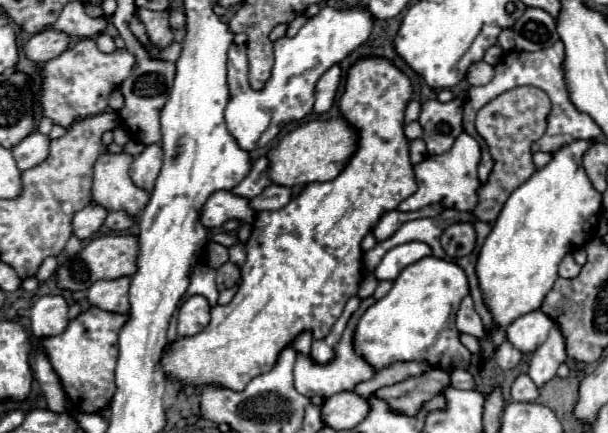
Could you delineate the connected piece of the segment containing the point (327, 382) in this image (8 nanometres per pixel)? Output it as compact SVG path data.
M373 298L361 300L359 310L351 316L351 320L349 320L349 324L347 324L347 328L345 328L345 332L343 332L343 338L341 338L341 342L337 344L337 360L335 360L335 362L331 362L331 364L327 364L327 366L319 366L319 364L315 364L309 356L297 354L297 362L295 362L295 388L297 388L299 394L303 394L303 396L307 396L307 398L319 396L319 398L327 400L327 398L333 396L333 394L339 394L339 392L345 392L345 390L353 390L357 382L375 378L377 370L375 370L371 364L367 364L367 360L365 360L363 356L359 356L359 354L355 352L355 344L353 344L357 322L359 322L359 318L365 314L365 310L367 310L369 306L373 306L373 304L375 304Z

